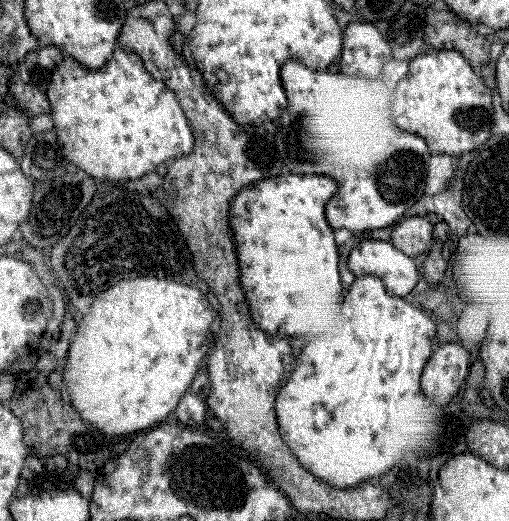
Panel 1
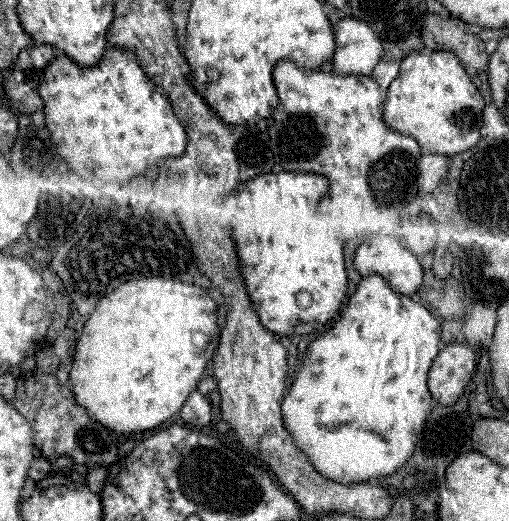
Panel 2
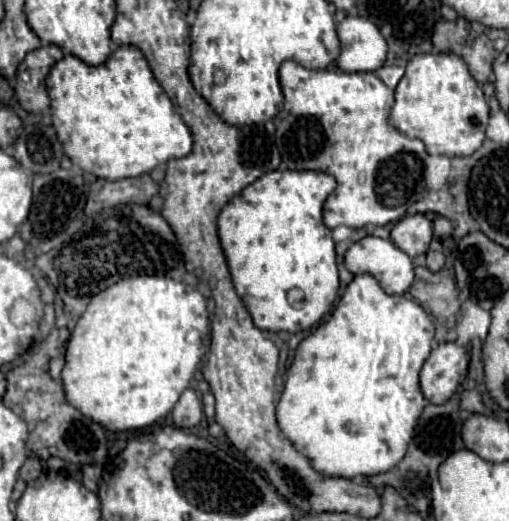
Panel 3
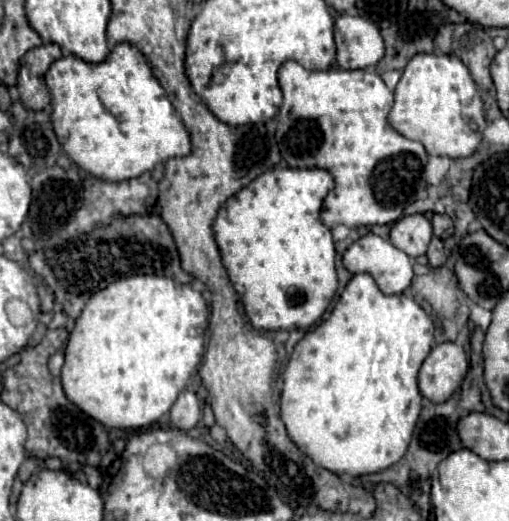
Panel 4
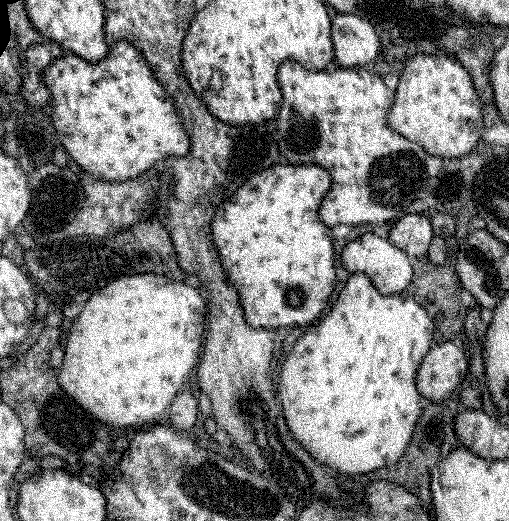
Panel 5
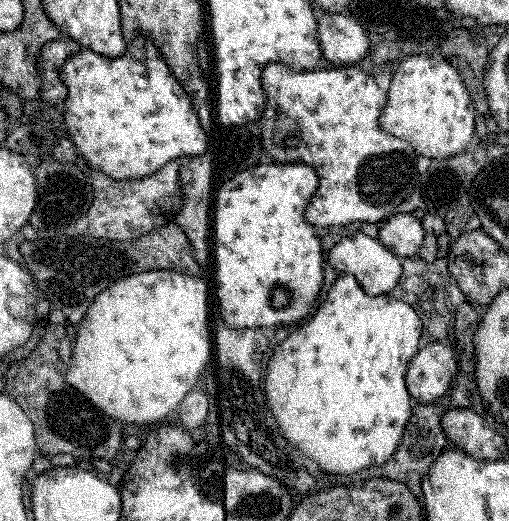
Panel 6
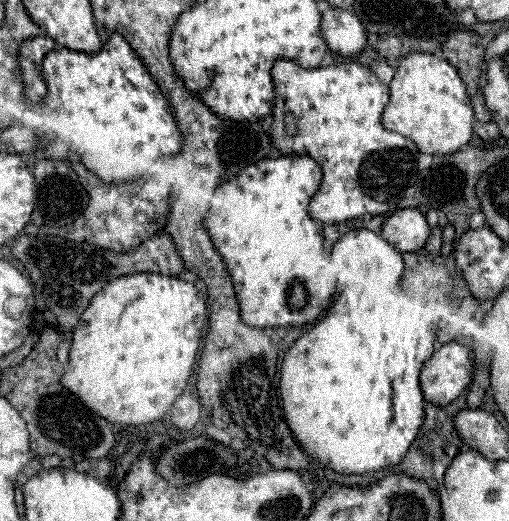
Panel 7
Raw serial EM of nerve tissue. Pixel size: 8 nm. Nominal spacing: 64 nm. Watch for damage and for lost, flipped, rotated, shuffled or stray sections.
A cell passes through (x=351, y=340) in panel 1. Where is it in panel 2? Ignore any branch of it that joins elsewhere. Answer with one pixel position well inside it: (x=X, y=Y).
(x=358, y=409)

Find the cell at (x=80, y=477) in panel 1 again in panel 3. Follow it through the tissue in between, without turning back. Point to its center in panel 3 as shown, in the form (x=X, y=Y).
(x=91, y=474)

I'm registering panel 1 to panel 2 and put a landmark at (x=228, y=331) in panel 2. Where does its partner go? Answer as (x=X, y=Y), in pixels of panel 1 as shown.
(x=221, y=330)

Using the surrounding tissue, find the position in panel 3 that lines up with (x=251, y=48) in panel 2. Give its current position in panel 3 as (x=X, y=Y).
(x=258, y=49)

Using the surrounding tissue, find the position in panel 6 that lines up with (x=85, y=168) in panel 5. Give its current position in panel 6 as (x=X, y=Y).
(x=96, y=167)

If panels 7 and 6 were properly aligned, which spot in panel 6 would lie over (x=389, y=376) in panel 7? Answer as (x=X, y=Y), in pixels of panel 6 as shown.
(x=374, y=374)

